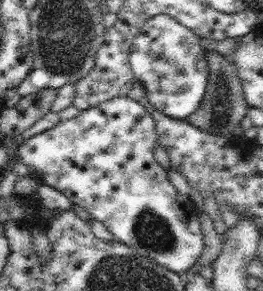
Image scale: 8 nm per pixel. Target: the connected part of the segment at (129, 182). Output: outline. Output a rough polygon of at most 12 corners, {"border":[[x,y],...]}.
{"border":[[107,99],[23,140],[33,178],[176,273],[199,211],[155,119]]}

